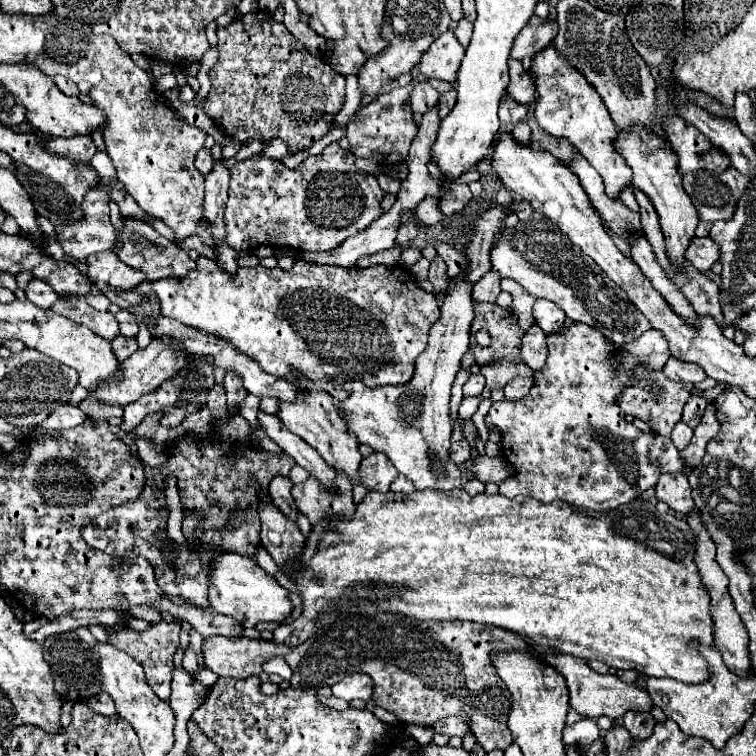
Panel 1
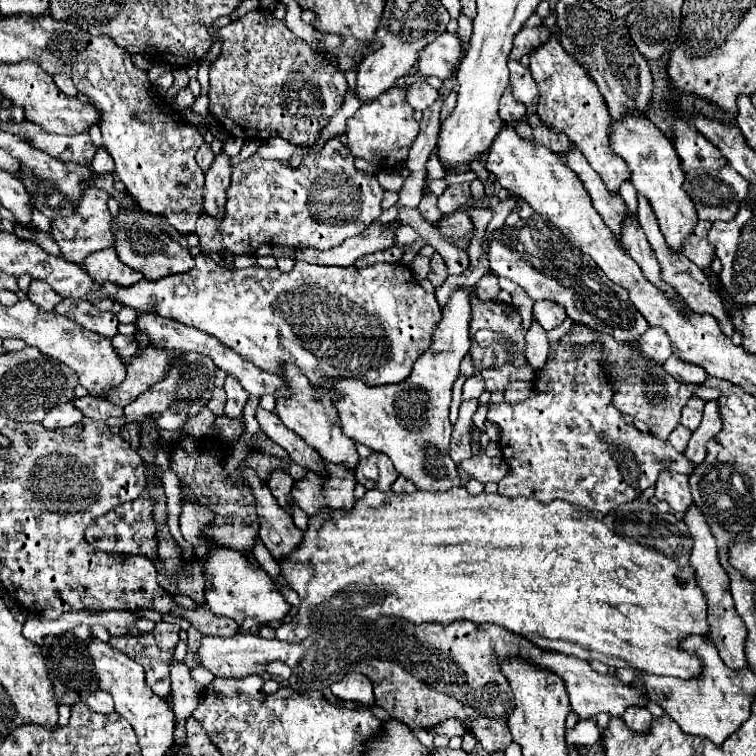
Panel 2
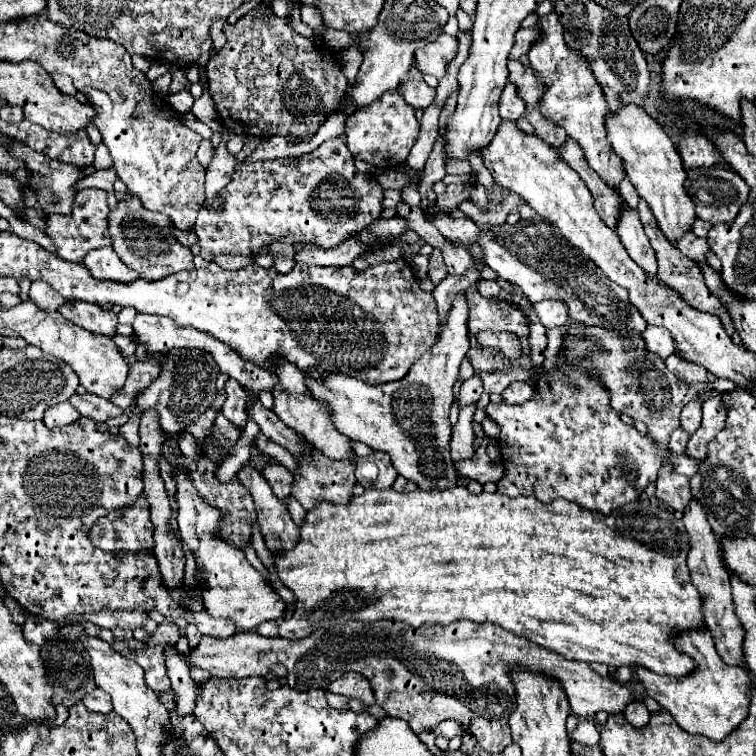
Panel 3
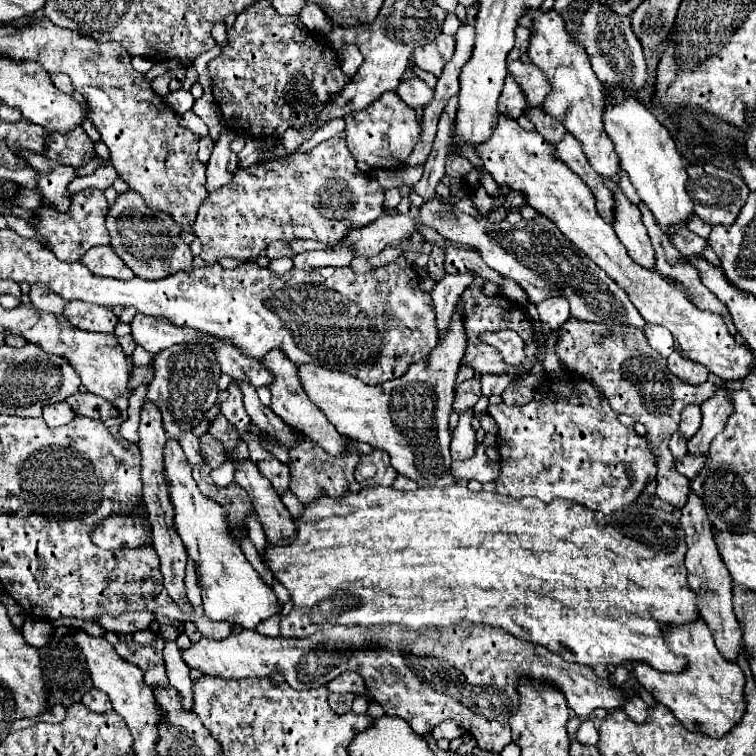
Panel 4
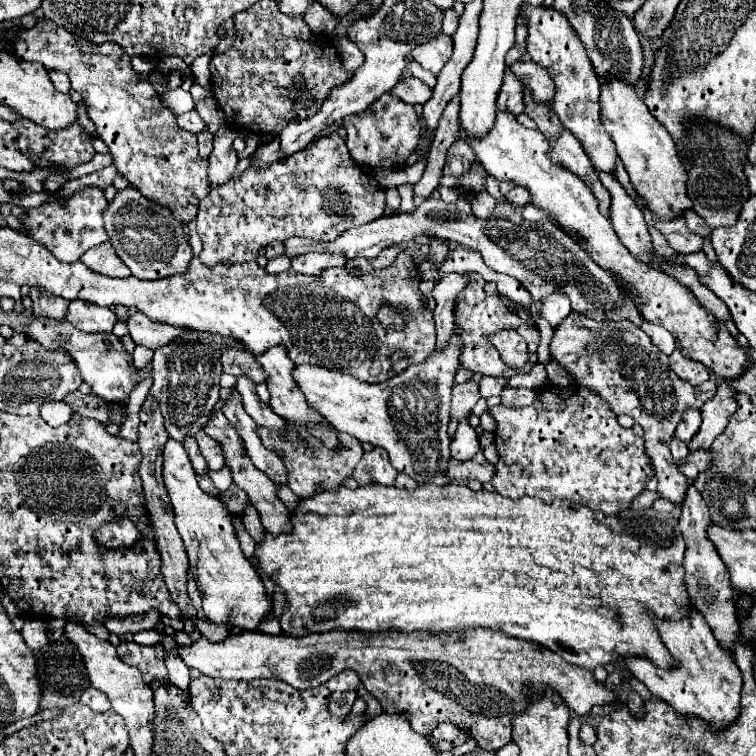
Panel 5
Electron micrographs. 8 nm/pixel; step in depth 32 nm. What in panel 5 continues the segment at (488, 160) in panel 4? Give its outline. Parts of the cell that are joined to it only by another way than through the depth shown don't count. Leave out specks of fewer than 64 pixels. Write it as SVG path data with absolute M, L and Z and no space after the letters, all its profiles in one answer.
M498 110L494 128L486 136L480 136L480 140L478 136L466 140L490 176L494 176L498 182L514 180L518 186L528 188L532 194L530 202L534 206L544 208L574 240L586 240L584 248L590 258L594 258L594 262L600 264L604 270L620 276L620 280L634 294L638 294L634 302L640 308L642 318L650 324L658 324L670 330L672 336L678 340L678 350L686 358L702 362L706 368L722 378L736 378L744 372L748 364L746 350L740 348L728 332L724 332L722 324L716 324L714 316L698 304L696 296L688 292L688 288L672 280L672 276L664 274L662 270L654 270L650 264L644 264L630 254L630 250L620 242L616 232L612 232L612 224L608 224L608 218L600 212L598 200L590 192L590 188L578 176L548 160L546 152L550 148L550 142L542 132L522 126L510 110Z

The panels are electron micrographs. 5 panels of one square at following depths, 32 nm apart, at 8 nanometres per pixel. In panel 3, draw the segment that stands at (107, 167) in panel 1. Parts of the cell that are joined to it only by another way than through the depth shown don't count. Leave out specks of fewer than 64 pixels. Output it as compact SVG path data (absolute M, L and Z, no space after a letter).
M98 144L96 146L96 158L94 158L94 164L96 168L112 168L112 158L108 154L108 148L104 144Z

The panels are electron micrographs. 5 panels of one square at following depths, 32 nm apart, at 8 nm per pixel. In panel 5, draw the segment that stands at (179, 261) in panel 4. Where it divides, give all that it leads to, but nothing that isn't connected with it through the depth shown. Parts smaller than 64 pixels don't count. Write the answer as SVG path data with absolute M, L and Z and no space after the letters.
M136 186L116 192L114 200L104 210L104 228L110 236L120 260L130 268L132 276L140 280L156 280L184 272L192 260L190 240L184 232L184 222L178 220L172 210L146 198Z

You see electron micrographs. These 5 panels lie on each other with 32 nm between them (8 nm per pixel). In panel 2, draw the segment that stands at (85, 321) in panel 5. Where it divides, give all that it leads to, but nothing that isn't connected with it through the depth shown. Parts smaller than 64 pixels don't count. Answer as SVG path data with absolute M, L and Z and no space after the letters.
M62 300L62 304L56 306L56 312L100 336L112 338L118 332L118 318L112 312L100 312L86 300Z

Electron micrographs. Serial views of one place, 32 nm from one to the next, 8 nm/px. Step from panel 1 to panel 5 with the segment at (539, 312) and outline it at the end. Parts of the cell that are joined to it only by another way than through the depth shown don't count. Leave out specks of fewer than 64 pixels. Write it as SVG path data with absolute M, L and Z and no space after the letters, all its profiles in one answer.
M552 292L544 300L540 312L552 326L558 326L560 320L564 320L564 316L568 316L570 312L570 298L564 292Z

